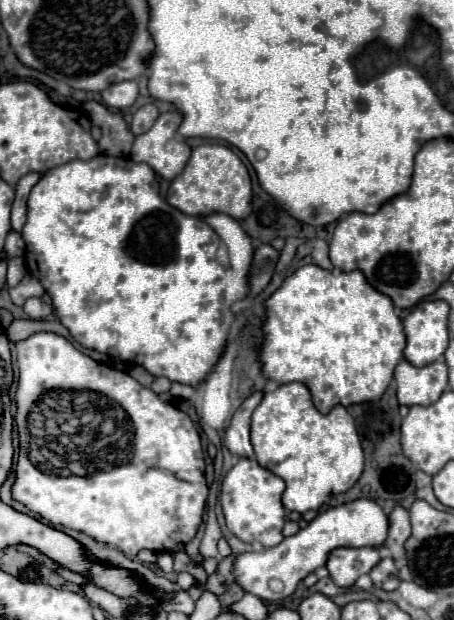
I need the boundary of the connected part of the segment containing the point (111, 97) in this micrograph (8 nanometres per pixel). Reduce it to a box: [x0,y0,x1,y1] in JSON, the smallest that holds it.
[102,80,138,110]

